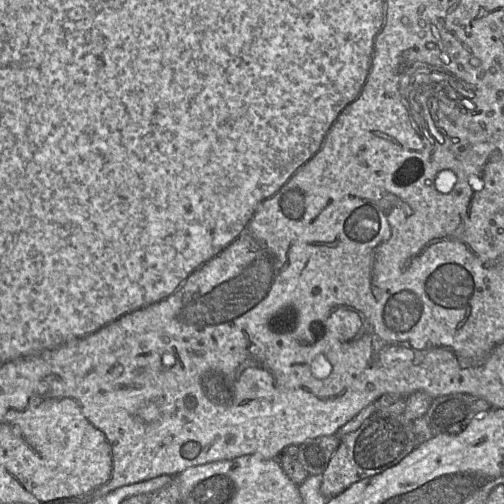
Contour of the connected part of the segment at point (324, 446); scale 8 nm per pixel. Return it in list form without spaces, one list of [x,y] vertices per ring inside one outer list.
[[[335,434],[308,439],[299,445],[296,458],[308,475],[322,475],[339,443]]]

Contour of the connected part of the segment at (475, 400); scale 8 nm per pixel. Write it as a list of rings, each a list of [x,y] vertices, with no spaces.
[[[453,393],[435,398],[425,413],[434,435],[461,433],[477,416],[491,409],[483,398],[468,393]]]

